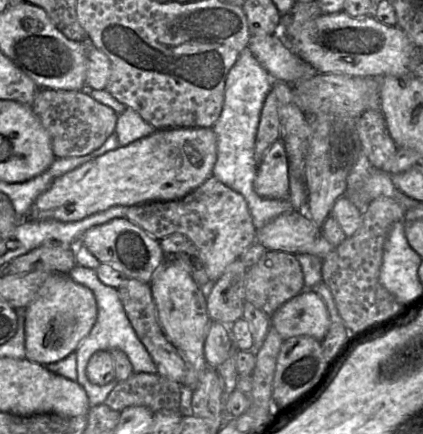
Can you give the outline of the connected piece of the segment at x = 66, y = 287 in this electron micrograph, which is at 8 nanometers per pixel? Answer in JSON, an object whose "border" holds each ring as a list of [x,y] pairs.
{"border":[[[51,273],[42,283],[34,300],[26,307],[25,358],[47,365],[75,352],[97,318],[92,291],[74,282],[68,274]]]}

